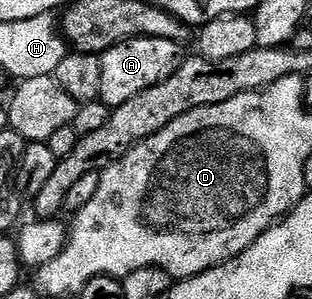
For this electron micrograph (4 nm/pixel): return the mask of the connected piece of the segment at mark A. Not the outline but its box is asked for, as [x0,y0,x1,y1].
[99,37,186,111]

